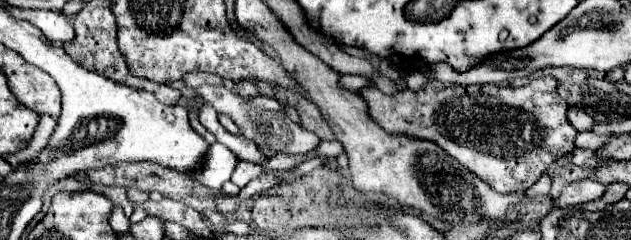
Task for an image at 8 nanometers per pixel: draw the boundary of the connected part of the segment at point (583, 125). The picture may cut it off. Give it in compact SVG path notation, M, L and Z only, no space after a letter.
M569 106L567 118L569 118L569 122L571 122L579 132L587 132L587 130L591 130L591 126L595 124L595 120L593 120L587 112L583 112L583 110L575 108L575 106Z

